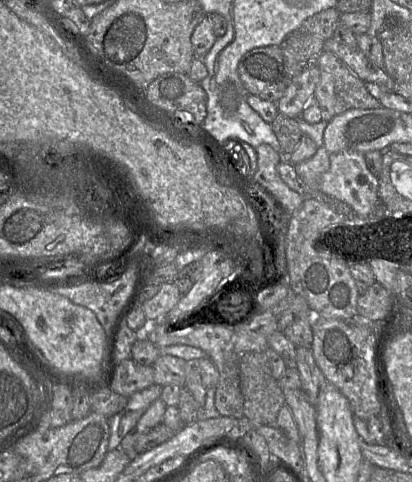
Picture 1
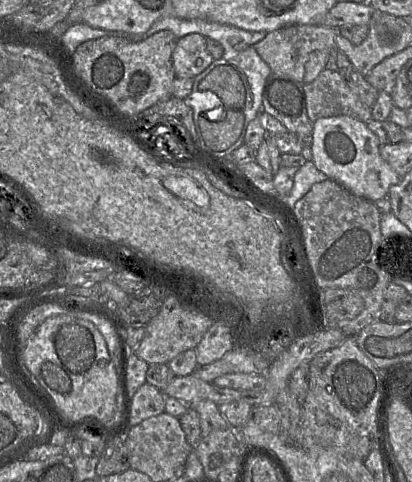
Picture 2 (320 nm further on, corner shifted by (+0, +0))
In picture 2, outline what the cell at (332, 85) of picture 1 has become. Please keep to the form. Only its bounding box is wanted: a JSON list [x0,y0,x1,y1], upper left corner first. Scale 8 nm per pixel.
[304,68,372,123]

